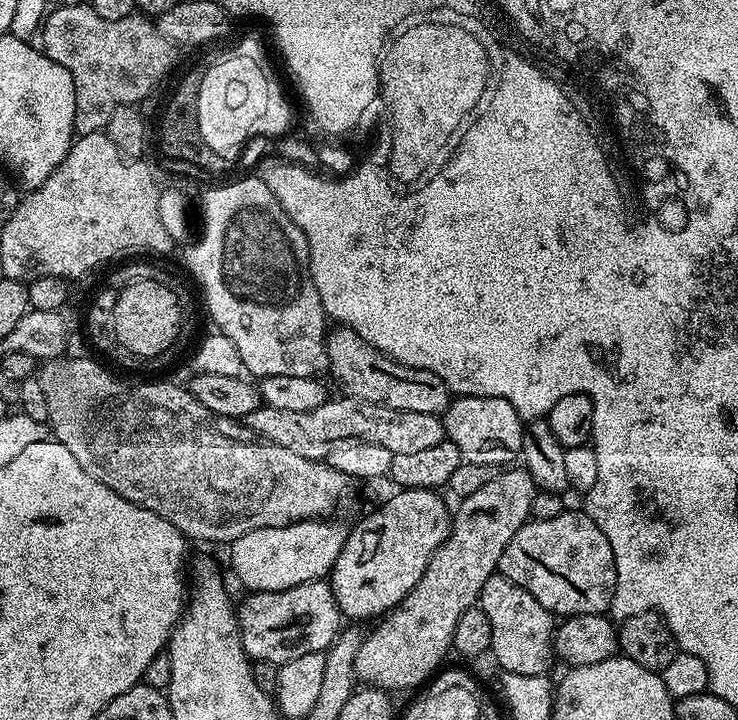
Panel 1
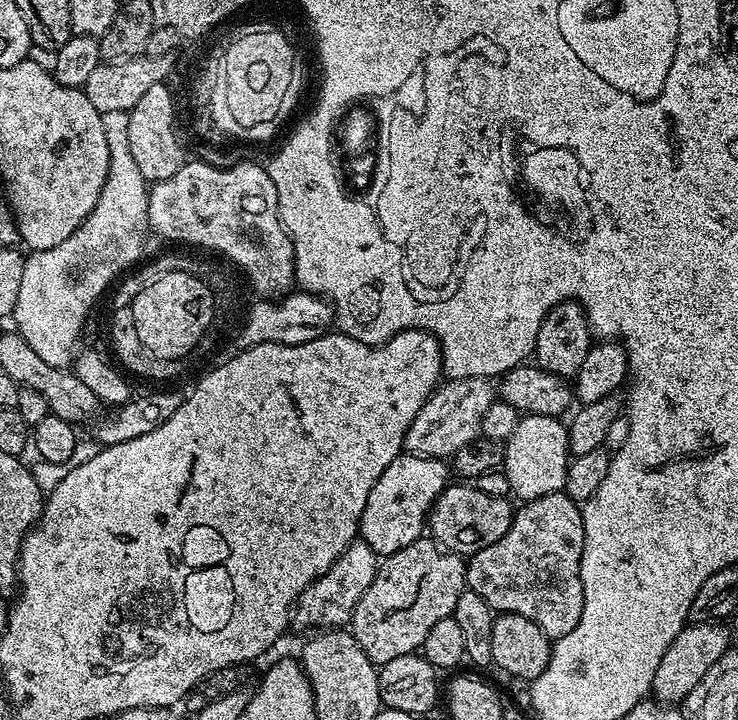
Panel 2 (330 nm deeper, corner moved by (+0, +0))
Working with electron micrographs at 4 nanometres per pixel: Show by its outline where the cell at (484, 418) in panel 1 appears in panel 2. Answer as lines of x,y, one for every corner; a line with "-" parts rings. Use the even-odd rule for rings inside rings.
521,415
518,426
514,426
514,434
510,434
504,444
502,471
510,482
511,495
523,502
561,491
566,482
569,459
568,430
563,419

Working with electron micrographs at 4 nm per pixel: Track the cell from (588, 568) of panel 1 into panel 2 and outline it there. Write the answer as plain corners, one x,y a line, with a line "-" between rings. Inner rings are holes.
563,490
546,494
542,498
523,501
515,509
512,525
498,542
478,550
467,557
467,587
478,594
497,613
509,612
530,618
548,636
549,641
561,640
570,630
578,626
584,605
582,586
582,550
584,549
584,514
581,505
576,504

